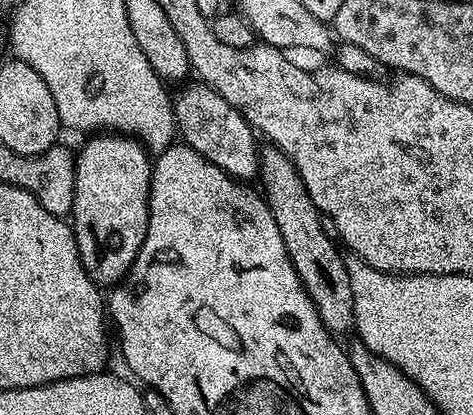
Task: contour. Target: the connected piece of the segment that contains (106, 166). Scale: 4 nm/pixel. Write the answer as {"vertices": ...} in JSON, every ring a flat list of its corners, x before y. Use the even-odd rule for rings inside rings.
{"vertices":[[99,132,75,154,75,195,70,217,75,218,75,243,85,272,100,288,111,288,123,281,131,271,133,260,147,235,147,221,151,215,152,159,138,138,118,132]]}

